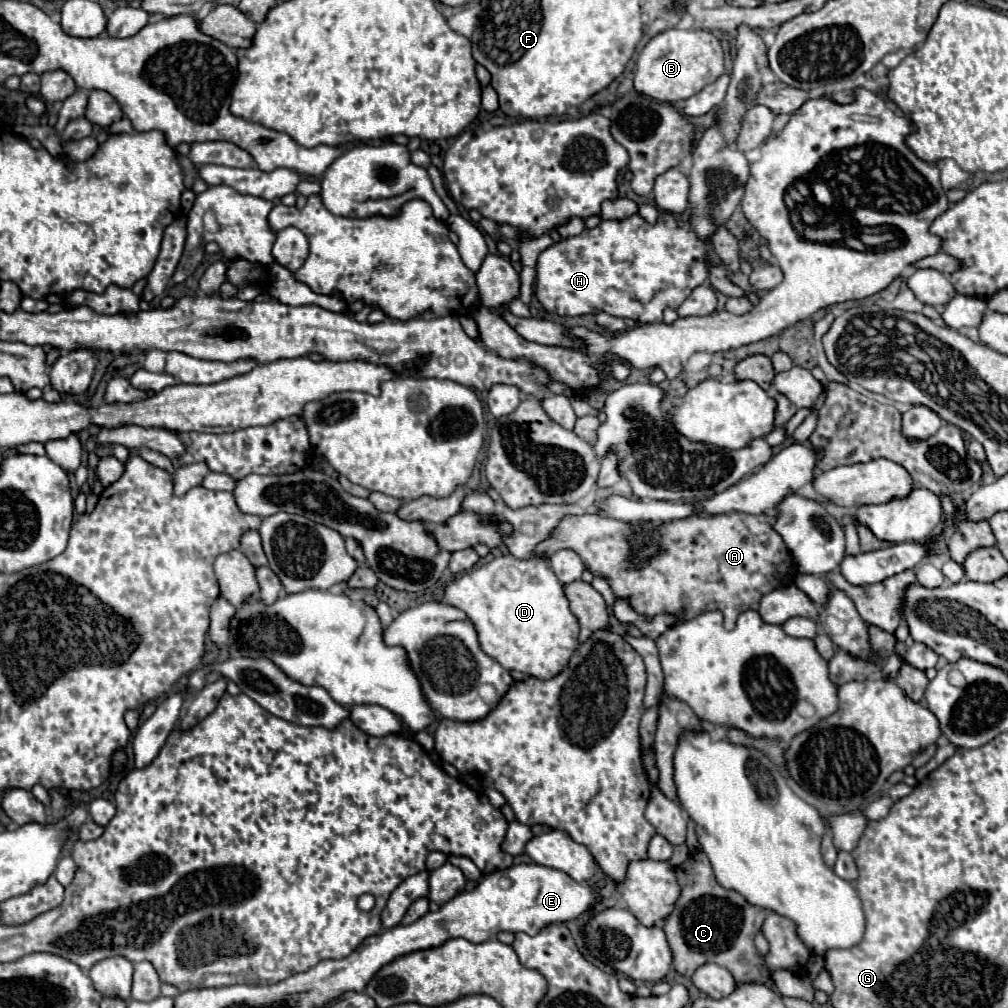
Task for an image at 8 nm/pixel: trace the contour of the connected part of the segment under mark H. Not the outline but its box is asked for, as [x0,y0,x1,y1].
[536,213,708,323]

